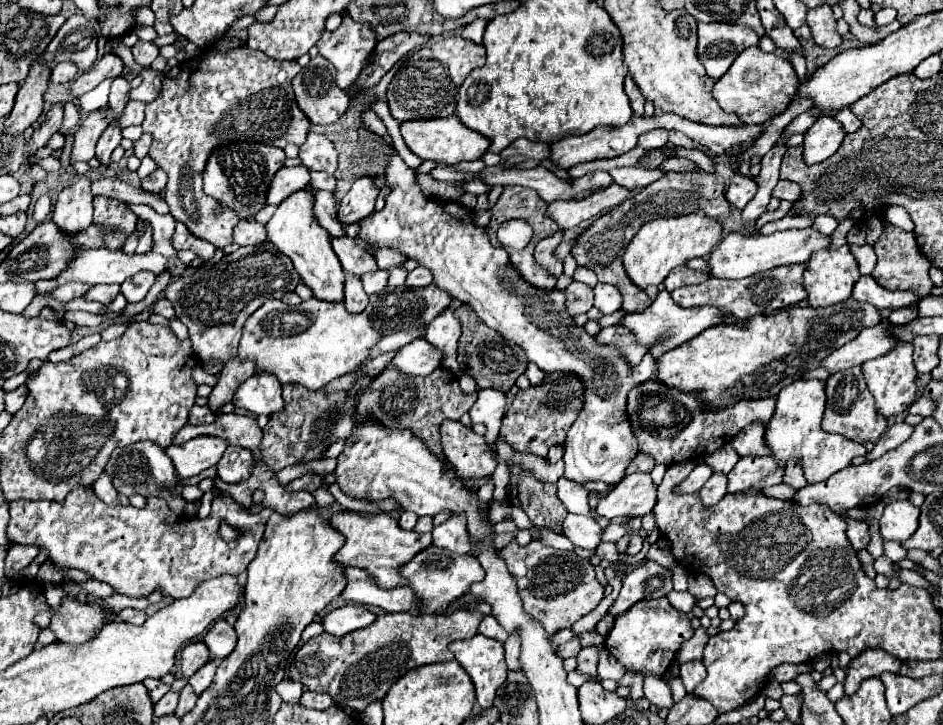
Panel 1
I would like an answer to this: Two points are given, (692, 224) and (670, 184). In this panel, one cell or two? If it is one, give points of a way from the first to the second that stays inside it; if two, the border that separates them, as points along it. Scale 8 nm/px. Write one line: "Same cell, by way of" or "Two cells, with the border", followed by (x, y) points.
Two cells, with the border (636, 235), (644, 224), (658, 218), (680, 217), (691, 213), (703, 212), (708, 218), (721, 221)

